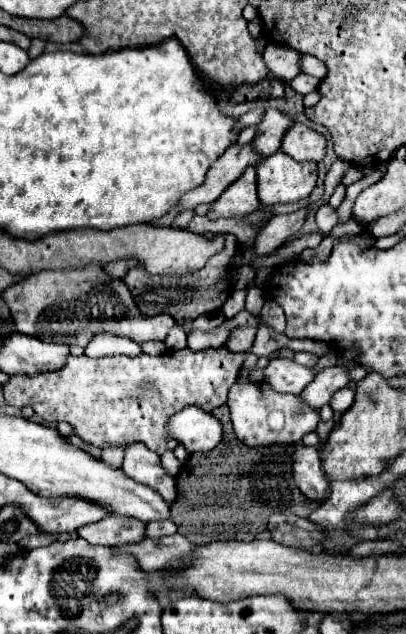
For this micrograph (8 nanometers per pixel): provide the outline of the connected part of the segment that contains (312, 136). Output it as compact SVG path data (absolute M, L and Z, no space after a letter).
M295 122L285 132L281 150L285 154L289 154L291 158L299 160L299 162L305 162L305 160L319 162L323 158L323 154L325 154L325 138L319 132L307 128L305 124Z

